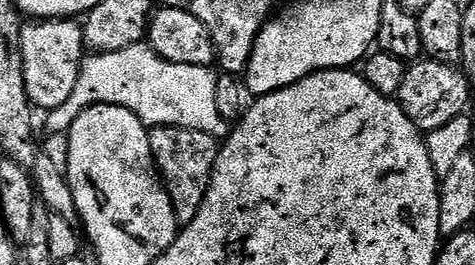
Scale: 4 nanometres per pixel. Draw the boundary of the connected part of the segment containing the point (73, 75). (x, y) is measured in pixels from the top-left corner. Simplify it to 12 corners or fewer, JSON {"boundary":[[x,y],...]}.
{"boundary":[[76,19],[21,29],[26,91],[47,113],[66,105],[84,70]]}

